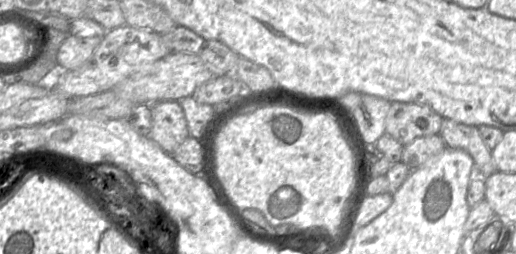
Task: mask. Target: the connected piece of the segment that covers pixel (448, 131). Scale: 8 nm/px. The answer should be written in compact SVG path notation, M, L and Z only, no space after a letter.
M443 119L439 135L447 148L467 152L474 161L475 171L483 178L496 171L492 152L483 142L477 127Z

